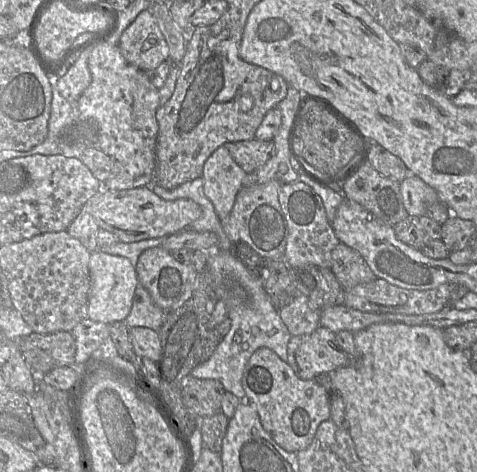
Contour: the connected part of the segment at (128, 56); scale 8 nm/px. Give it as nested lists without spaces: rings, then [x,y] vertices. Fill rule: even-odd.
[[[149,10],[140,12],[122,32],[118,47],[127,62],[143,71],[170,60],[166,39]]]

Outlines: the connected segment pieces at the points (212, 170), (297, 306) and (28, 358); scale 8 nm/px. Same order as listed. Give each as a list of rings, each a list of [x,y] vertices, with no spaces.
[[[225,146],[218,147],[205,161],[202,173],[204,193],[221,221],[232,211],[246,175]]]
[[[304,294],[295,296],[279,313],[292,336],[310,334],[321,326],[320,309]]]
[[[32,332],[17,343],[27,366],[37,376],[43,376],[55,368],[74,365],[76,345],[71,332]]]

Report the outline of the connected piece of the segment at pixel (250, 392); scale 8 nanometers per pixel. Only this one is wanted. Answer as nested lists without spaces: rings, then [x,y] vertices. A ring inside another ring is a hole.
[[[267,347],[257,349],[250,357],[243,373],[242,386],[247,401],[255,406],[265,431],[287,452],[298,453],[306,449],[312,443],[319,425],[331,419],[331,394],[315,380],[300,379],[288,362]]]

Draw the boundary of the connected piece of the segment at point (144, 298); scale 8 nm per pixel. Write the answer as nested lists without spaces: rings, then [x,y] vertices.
[[[139,282],[135,289],[131,311],[124,322],[128,328],[148,327],[159,332],[166,313],[154,303],[149,292]]]

